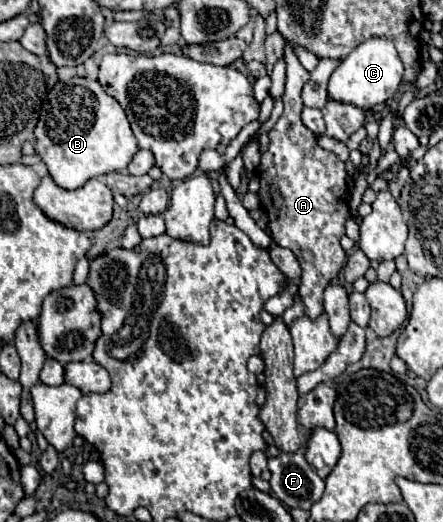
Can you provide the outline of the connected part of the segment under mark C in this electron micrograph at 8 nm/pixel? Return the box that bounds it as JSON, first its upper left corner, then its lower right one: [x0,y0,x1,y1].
[327,38,403,110]

